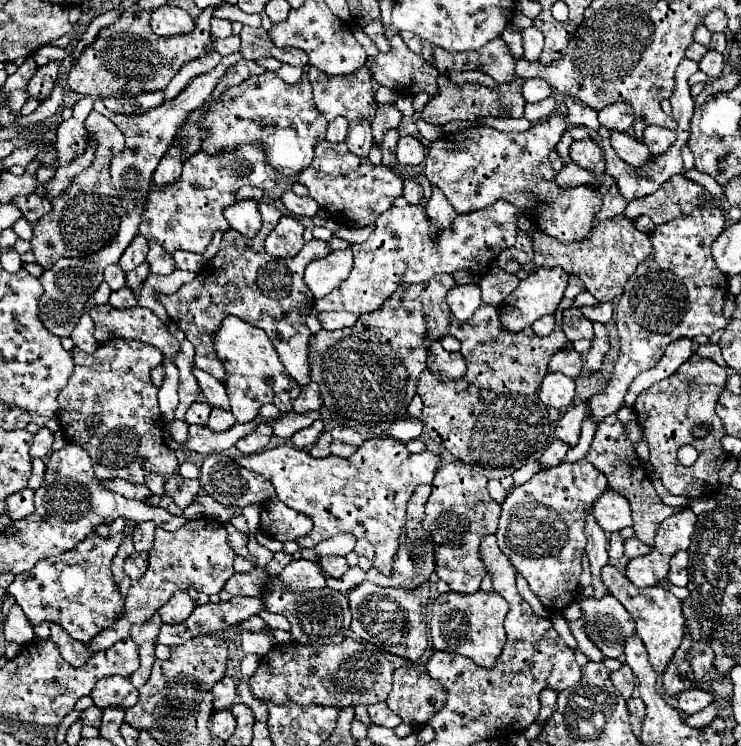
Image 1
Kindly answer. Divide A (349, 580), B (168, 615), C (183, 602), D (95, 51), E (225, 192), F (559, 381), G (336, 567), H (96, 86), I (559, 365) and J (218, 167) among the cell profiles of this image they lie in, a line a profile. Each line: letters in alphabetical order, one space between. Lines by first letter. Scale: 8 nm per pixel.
A
B C
D H
E J
F
G
I

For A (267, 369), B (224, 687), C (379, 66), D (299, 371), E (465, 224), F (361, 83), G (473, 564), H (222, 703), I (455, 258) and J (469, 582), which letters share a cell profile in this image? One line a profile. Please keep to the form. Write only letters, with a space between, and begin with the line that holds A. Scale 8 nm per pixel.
A
B H
C
D
E I
F
G J

